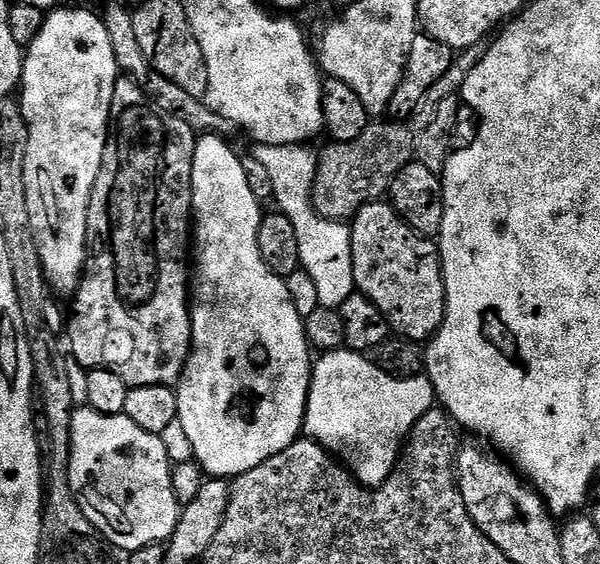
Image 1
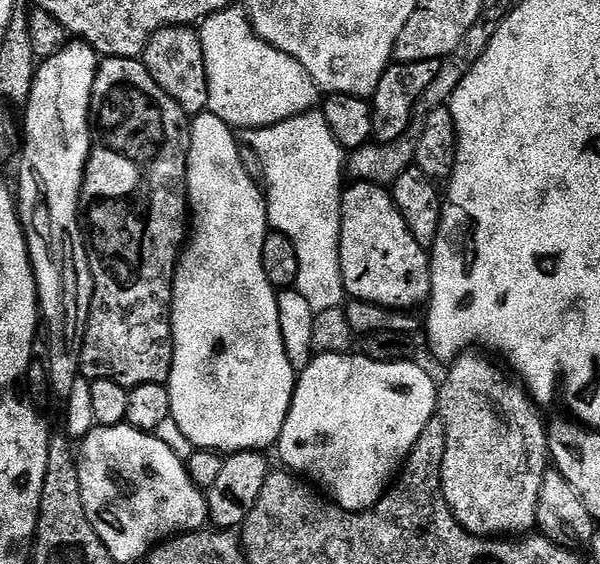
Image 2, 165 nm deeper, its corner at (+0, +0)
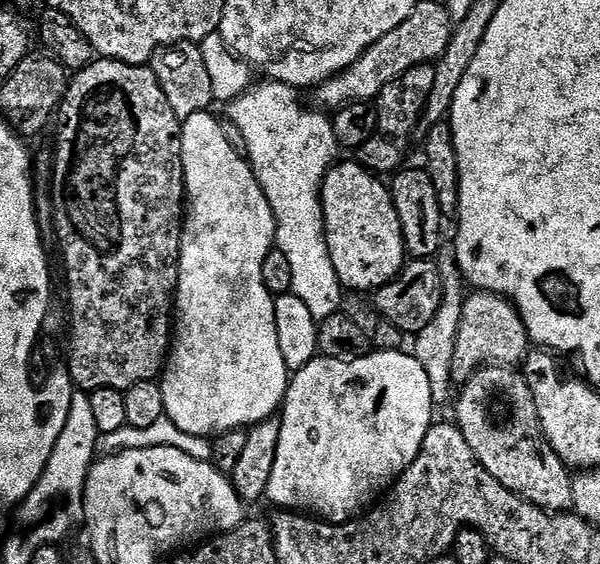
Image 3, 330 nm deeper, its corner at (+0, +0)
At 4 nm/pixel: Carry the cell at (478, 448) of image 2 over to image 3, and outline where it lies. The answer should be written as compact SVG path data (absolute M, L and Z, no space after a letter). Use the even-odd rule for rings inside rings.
M472 290L464 297L462 306L462 322L458 326L458 338L454 342L454 362L452 363L452 379L456 382L469 380L476 372L485 367L489 362L495 362L500 366L519 365L530 351L528 331L520 311L512 305L512 301L494 292L482 292Z

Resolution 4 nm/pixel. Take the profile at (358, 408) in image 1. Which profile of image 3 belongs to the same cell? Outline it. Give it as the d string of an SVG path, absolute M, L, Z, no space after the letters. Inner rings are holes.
M372 350L367 356L357 360L332 360L329 356L320 356L311 360L301 372L295 373L291 377L288 392L285 394L282 415L279 417L278 454L274 458L274 474L270 474L266 493L267 499L269 501L272 499L277 504L275 506L277 509L311 514L313 517L326 520L330 524L345 524L346 521L359 517L389 485L400 479L400 475L411 466L414 458L418 458L422 442L434 423L432 411L434 411L434 405L430 394L430 378L426 378L426 370L422 370L422 366L416 360L415 355L408 353L407 356L404 350L395 352Z

